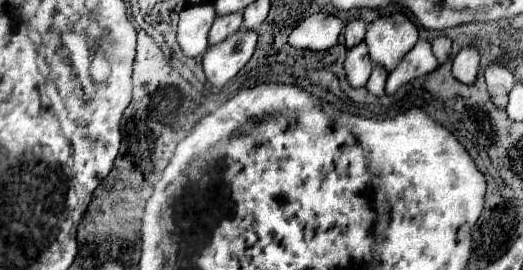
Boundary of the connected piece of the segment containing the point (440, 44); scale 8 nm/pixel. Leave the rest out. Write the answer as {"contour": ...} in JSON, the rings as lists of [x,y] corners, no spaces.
{"contour":[[[438,37],[436,41],[432,41],[432,51],[434,51],[438,63],[444,65],[448,61],[448,57],[450,57],[450,51],[452,51],[450,39],[448,37]]]}

